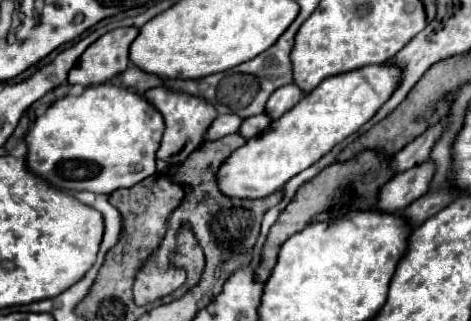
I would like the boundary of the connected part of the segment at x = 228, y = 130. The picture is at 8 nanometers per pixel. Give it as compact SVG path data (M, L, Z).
M227 113L227 115L219 115L209 127L207 127L207 133L205 133L205 141L215 141L215 137L225 137L225 135L231 135L239 129L241 125L241 119L233 113Z

